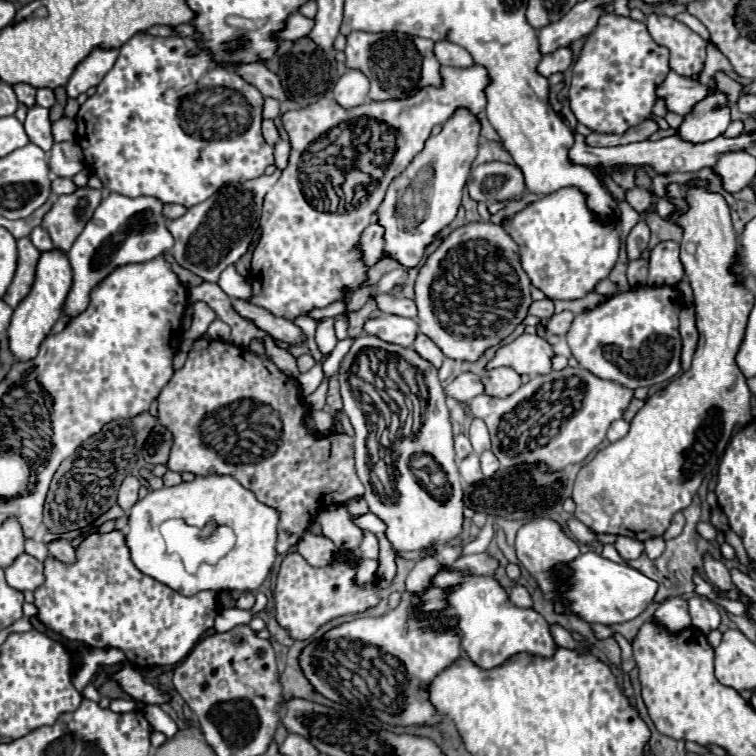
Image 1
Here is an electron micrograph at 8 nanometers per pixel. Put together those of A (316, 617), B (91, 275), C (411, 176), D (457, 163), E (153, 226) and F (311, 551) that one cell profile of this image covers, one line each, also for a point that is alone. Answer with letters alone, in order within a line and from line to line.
A
B E
C D
F

